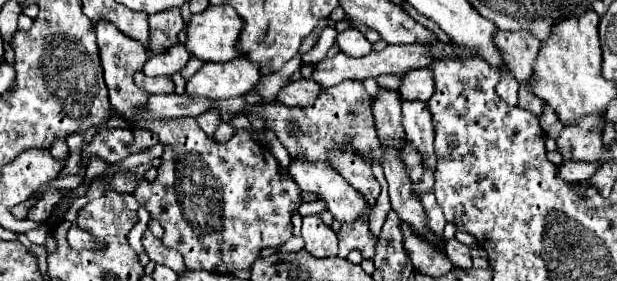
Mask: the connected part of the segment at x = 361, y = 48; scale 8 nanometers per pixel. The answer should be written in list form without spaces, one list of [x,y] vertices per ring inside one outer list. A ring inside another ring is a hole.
[[[348,28],[344,32],[338,34],[336,38],[340,50],[352,58],[360,58],[360,56],[366,56],[370,50],[372,50],[372,44],[364,38],[364,34],[360,34],[360,30],[356,28]]]

